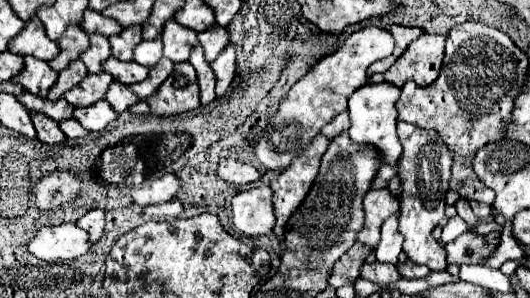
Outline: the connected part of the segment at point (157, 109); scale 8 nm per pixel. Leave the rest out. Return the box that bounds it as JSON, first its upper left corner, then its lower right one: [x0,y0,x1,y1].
[147,61,199,115]

